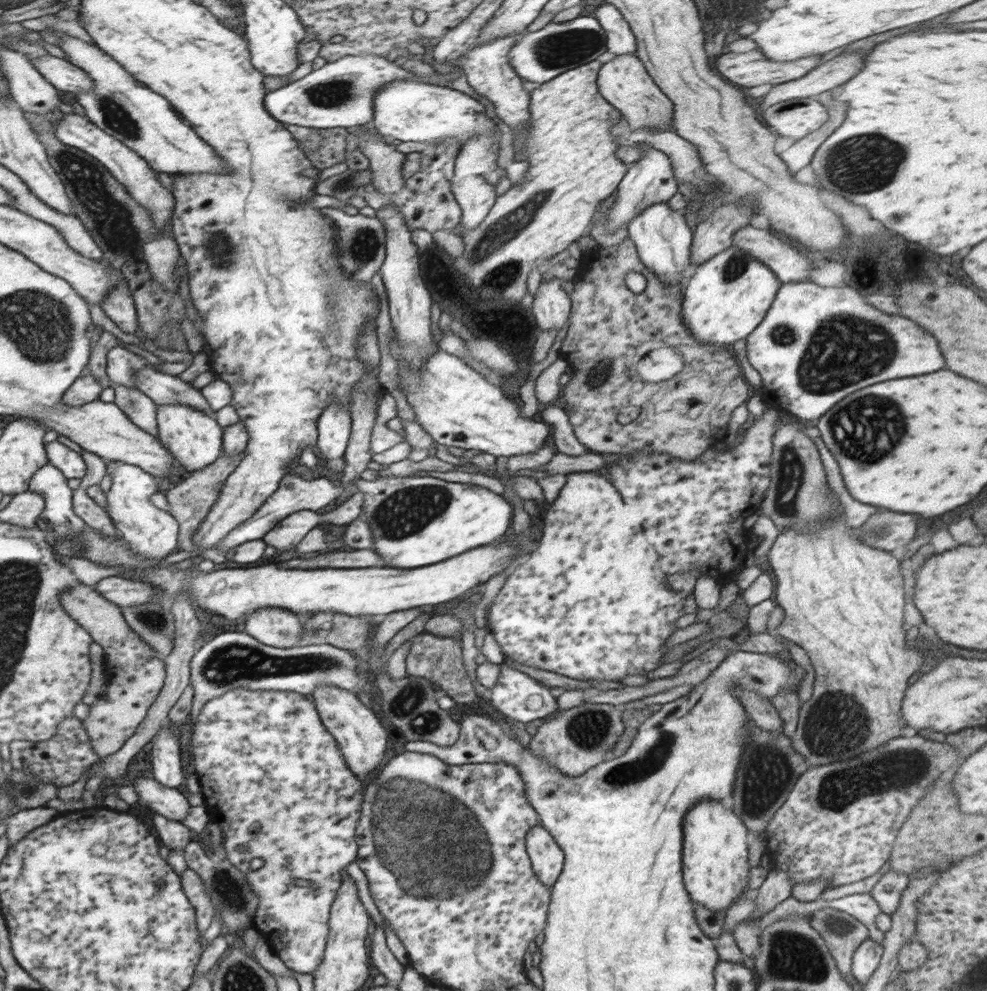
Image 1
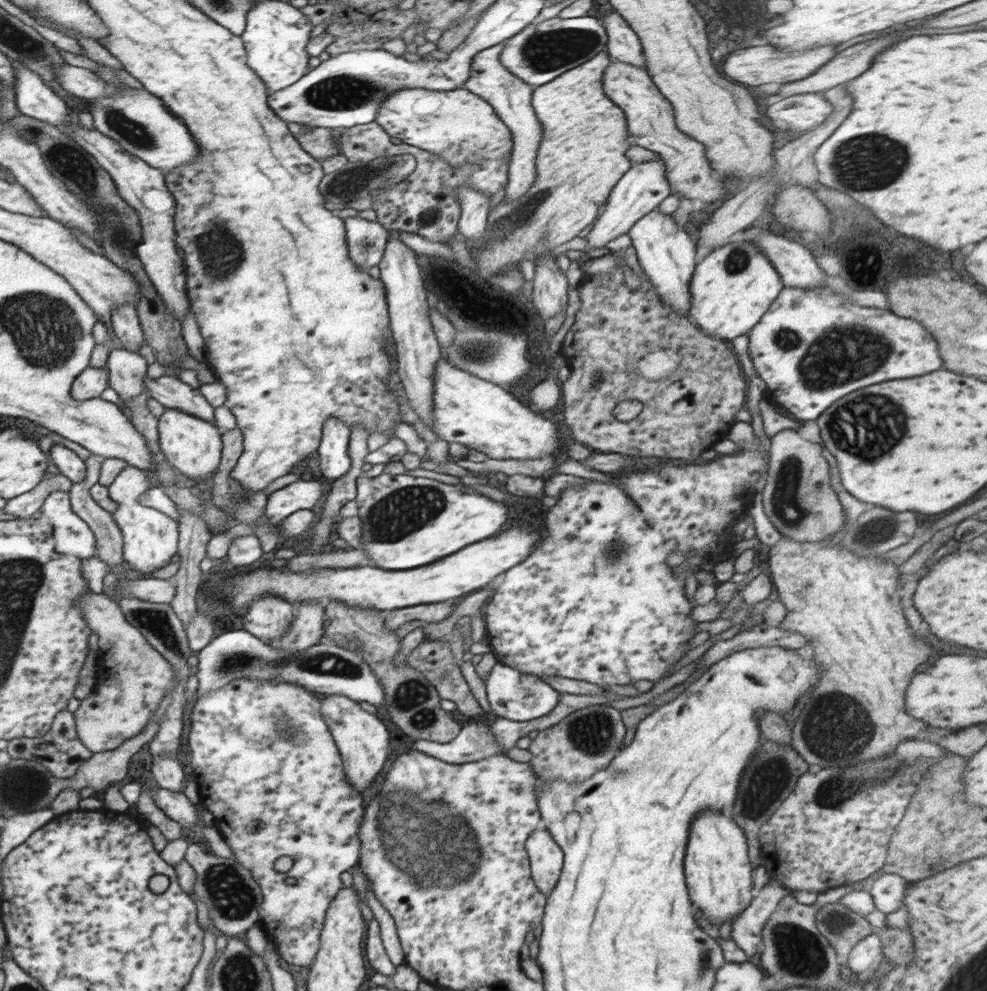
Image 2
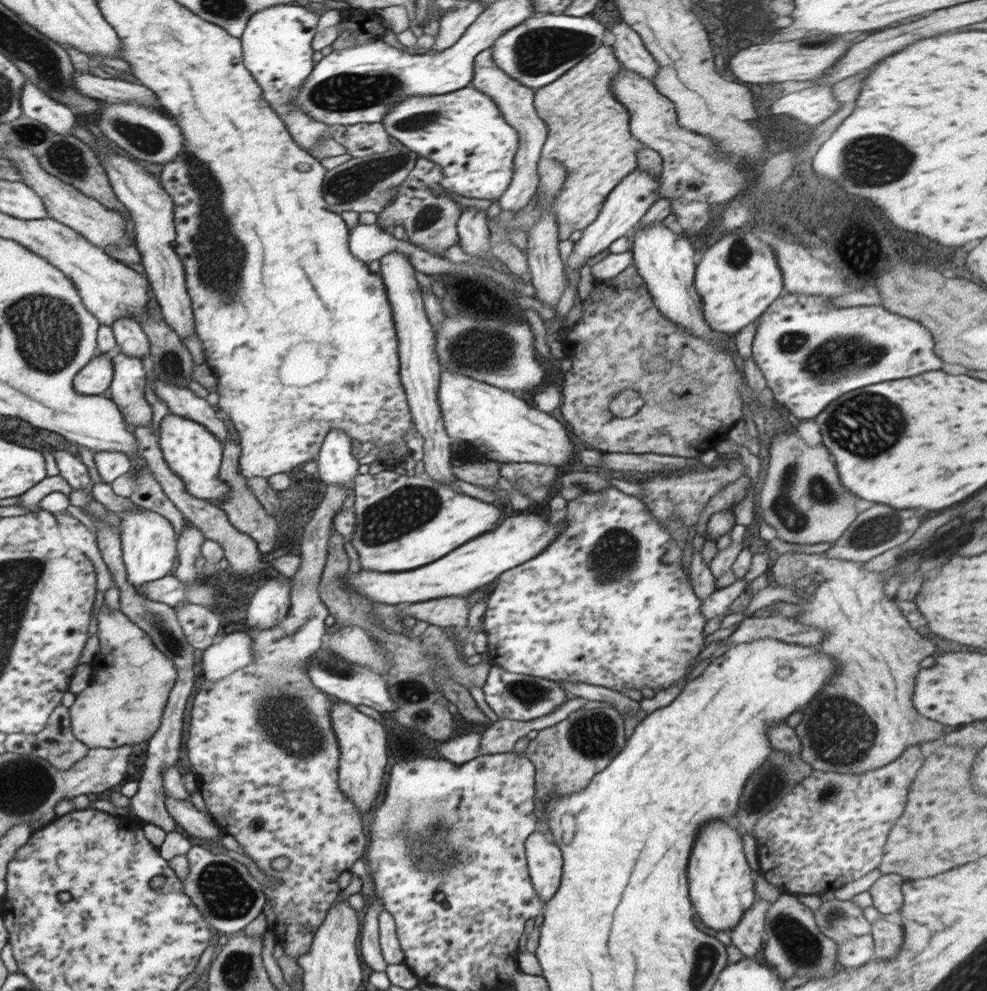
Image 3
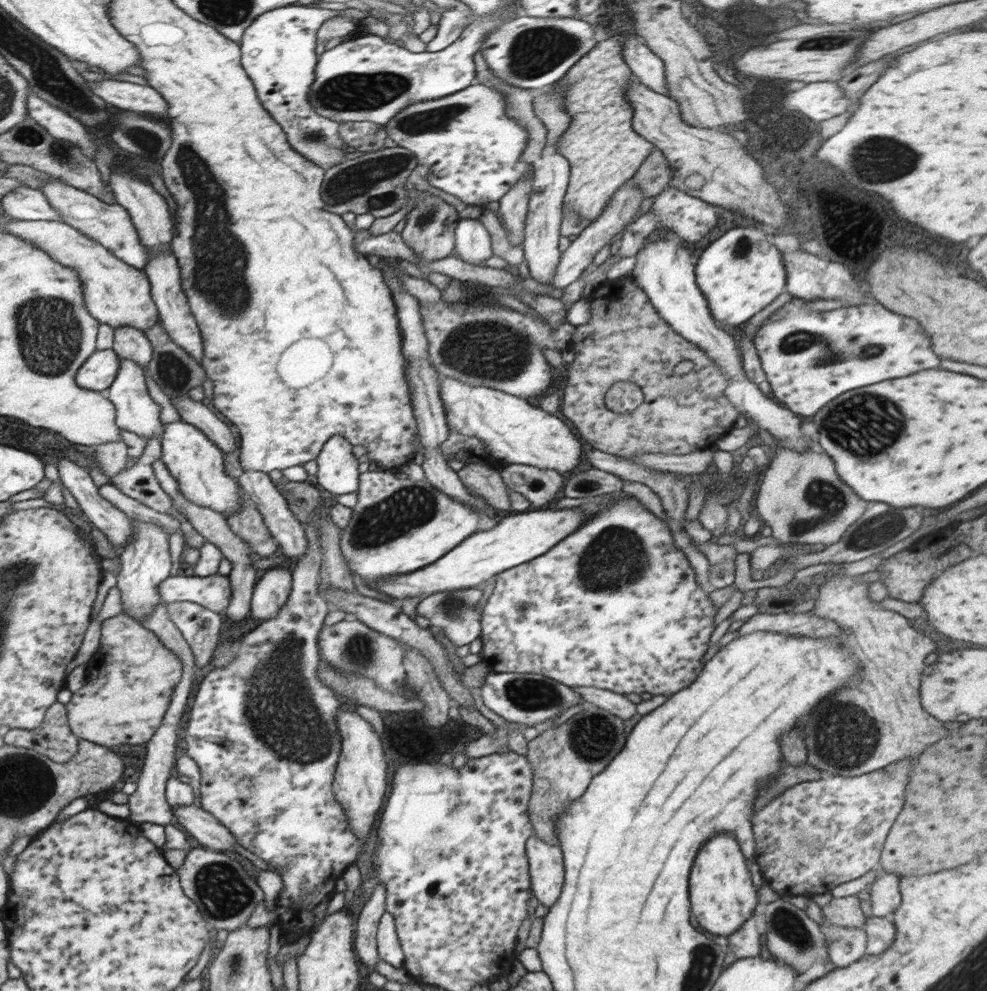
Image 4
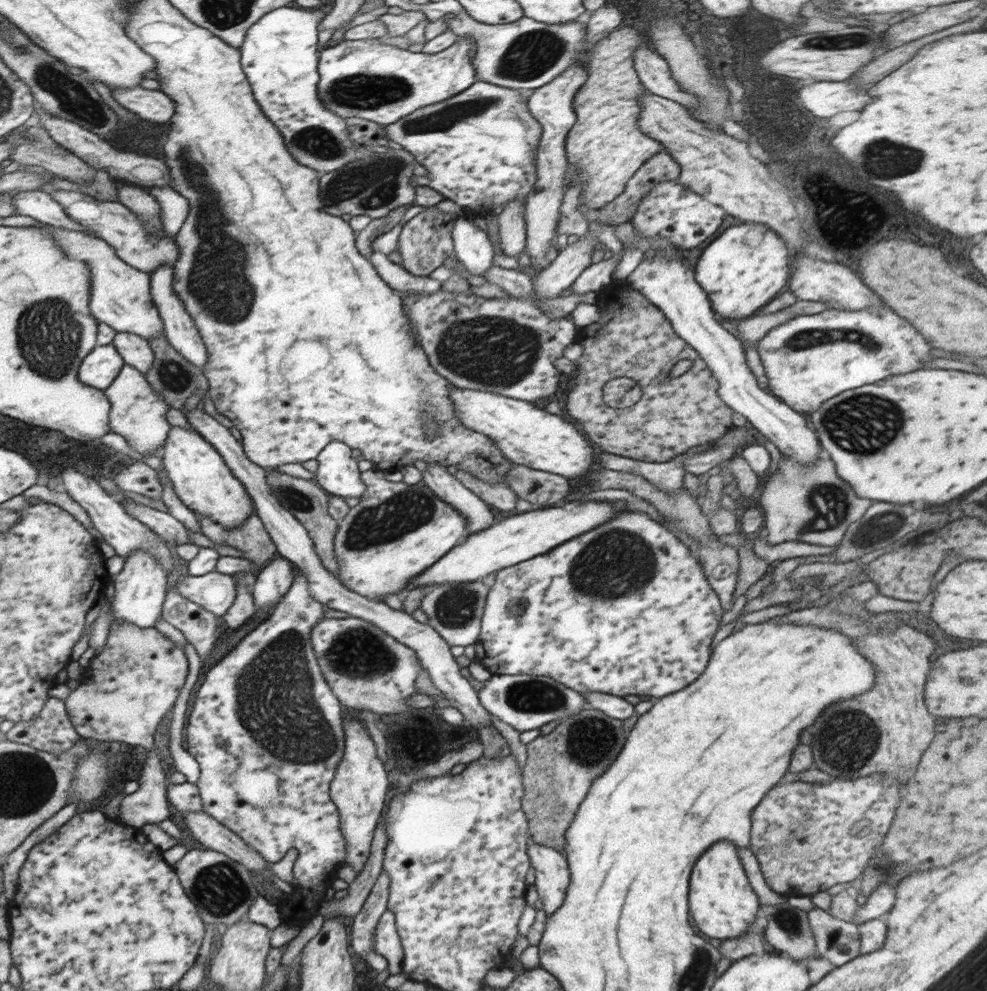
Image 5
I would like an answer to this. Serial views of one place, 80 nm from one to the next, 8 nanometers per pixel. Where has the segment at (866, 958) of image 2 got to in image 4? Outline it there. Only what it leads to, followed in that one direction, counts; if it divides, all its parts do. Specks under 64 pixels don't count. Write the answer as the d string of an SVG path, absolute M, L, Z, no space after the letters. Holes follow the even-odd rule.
M808 897L805 911L813 921L819 924L821 931L827 938L828 965L835 968L850 966L850 964L867 957L868 937L863 929L842 928L825 922L821 914L821 907L812 897Z

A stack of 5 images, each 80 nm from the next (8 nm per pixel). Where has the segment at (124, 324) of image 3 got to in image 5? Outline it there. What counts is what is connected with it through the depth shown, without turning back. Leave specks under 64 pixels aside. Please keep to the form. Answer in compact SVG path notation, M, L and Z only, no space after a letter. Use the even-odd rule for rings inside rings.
M117 332L111 344L118 350L125 364L136 368L142 374L148 374L148 370L154 366L155 356L149 340L144 340L136 334Z

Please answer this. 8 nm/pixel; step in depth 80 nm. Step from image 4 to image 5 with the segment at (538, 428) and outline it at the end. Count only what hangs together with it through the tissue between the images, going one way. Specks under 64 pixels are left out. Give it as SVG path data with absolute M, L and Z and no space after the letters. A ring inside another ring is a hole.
M452 387L454 413L464 428L487 436L508 460L534 470L558 474L570 482L586 480L594 462L594 449L567 421L536 408L530 402L498 396L492 392Z

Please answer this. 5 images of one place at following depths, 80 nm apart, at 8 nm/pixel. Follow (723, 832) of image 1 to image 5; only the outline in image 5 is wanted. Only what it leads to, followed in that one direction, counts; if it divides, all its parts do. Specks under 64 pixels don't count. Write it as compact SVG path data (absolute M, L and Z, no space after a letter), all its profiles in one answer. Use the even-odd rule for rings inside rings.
M726 840L712 844L698 858L691 872L689 886L689 913L698 928L710 938L724 941L742 936L749 931L756 912L762 907L748 881L737 847Z

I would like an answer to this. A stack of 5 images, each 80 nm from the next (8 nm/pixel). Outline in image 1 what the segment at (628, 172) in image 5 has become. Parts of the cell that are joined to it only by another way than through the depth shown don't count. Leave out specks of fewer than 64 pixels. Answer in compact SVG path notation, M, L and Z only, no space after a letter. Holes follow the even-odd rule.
M593 60L556 75L552 80L533 86L530 90L526 146L521 152L521 158L528 163L524 180L497 197L486 218L476 228L457 230L464 242L464 251L454 259L454 268L464 276L476 296L494 296L494 300L504 302L521 300L528 291L528 274L544 260L566 250L569 244L581 236L591 224L596 205L617 190L627 173L629 165L614 153L624 141L611 133L611 126L622 118L621 112L600 94L597 85L598 71L602 65L600 60Z

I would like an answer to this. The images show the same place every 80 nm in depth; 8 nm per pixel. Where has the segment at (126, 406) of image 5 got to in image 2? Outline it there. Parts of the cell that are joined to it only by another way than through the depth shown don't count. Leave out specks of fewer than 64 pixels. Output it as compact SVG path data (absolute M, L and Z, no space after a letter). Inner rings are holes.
M117 346L111 350L106 368L108 385L114 388L123 402L134 400L138 394L145 392L144 378L148 364L139 353L128 352Z

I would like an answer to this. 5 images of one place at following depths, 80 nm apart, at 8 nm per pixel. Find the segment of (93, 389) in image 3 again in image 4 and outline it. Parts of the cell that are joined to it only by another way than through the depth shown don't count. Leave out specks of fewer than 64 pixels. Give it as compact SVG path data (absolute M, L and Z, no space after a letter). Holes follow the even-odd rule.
M97 349L77 371L76 385L86 390L105 393L116 379L120 361L113 349Z

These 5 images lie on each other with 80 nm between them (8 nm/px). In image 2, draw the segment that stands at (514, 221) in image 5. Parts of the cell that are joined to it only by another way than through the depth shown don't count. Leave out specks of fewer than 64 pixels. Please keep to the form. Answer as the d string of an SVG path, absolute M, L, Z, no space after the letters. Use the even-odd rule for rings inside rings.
M498 43L477 52L471 60L470 76L464 83L464 88L488 102L512 133L514 146L509 161L508 182L504 198L512 202L528 192L535 181L536 155L542 142L542 125L531 103L534 87L512 74L501 63L500 57L504 45L504 43Z

